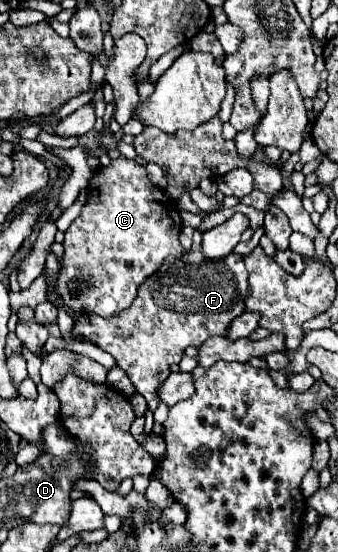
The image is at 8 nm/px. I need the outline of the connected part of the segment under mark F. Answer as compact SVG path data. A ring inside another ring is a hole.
M194 232L190 254L172 256L150 276L134 298L132 306L118 316L80 316L74 324L74 336L84 336L92 344L112 354L118 366L128 374L134 388L146 398L150 410L156 410L158 384L170 374L170 366L182 360L186 346L200 346L214 334L224 334L234 316L244 312L246 268L242 256L228 254L224 260L206 260L200 252L202 232ZM168 302L168 306L158 304ZM90 318L90 320L88 320Z

